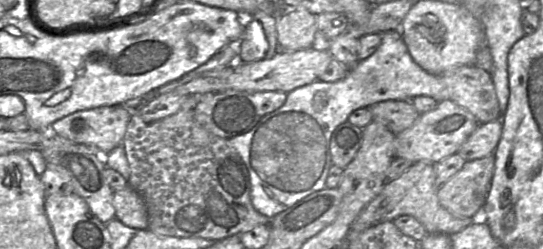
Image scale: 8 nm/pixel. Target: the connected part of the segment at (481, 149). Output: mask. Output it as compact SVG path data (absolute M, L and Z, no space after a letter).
M501 121L479 124L456 153L466 162L492 155L500 142L502 130Z

